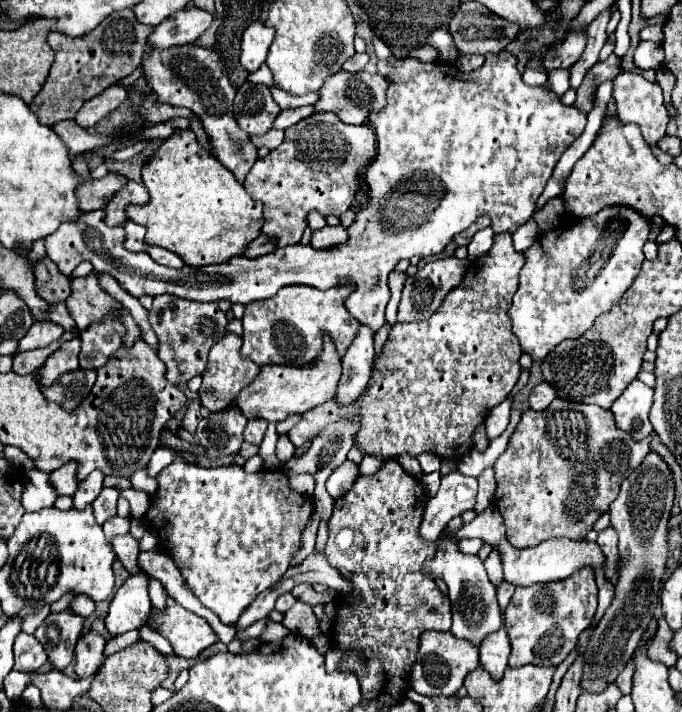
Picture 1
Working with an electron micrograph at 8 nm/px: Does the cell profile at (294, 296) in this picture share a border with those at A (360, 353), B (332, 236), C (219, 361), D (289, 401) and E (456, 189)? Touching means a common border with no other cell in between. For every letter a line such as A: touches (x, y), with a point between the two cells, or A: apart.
A: touches (351, 341)
B: apart
C: touches (246, 357)
D: touches (314, 358)
E: touches (318, 289)

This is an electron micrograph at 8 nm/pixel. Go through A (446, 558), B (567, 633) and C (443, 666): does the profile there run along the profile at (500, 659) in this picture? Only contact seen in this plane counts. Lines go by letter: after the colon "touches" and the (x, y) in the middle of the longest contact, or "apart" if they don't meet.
A: touches (488, 634)
B: touches (509, 642)
C: touches (478, 655)

